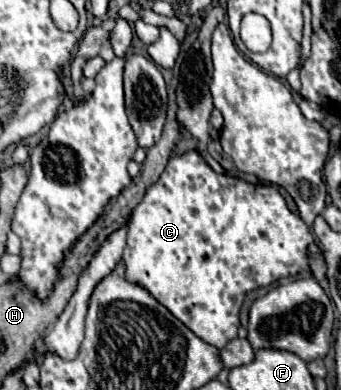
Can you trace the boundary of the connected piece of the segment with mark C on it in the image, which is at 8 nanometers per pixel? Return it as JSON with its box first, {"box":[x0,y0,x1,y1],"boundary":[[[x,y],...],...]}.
{"box":[123,150,311,348],"boundary":[[[191,150],[169,158],[159,182],[147,190],[143,202],[133,210],[127,226],[127,248],[123,260],[129,282],[147,288],[153,298],[157,298],[201,340],[223,348],[237,336],[239,308],[245,294],[259,286],[269,286],[279,278],[307,270],[307,246],[311,242],[311,230],[287,208],[277,188],[217,174],[197,150]]]}

